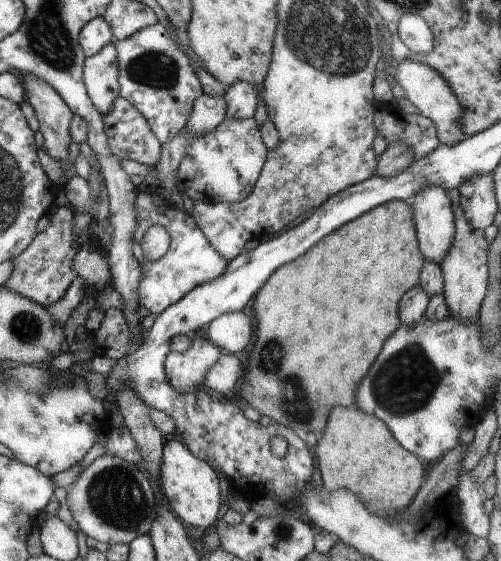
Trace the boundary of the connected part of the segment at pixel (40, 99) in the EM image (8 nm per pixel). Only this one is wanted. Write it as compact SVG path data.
M31 75L22 76L22 86L28 97L26 101L34 110L46 154L58 163L68 163L70 110L48 84Z

